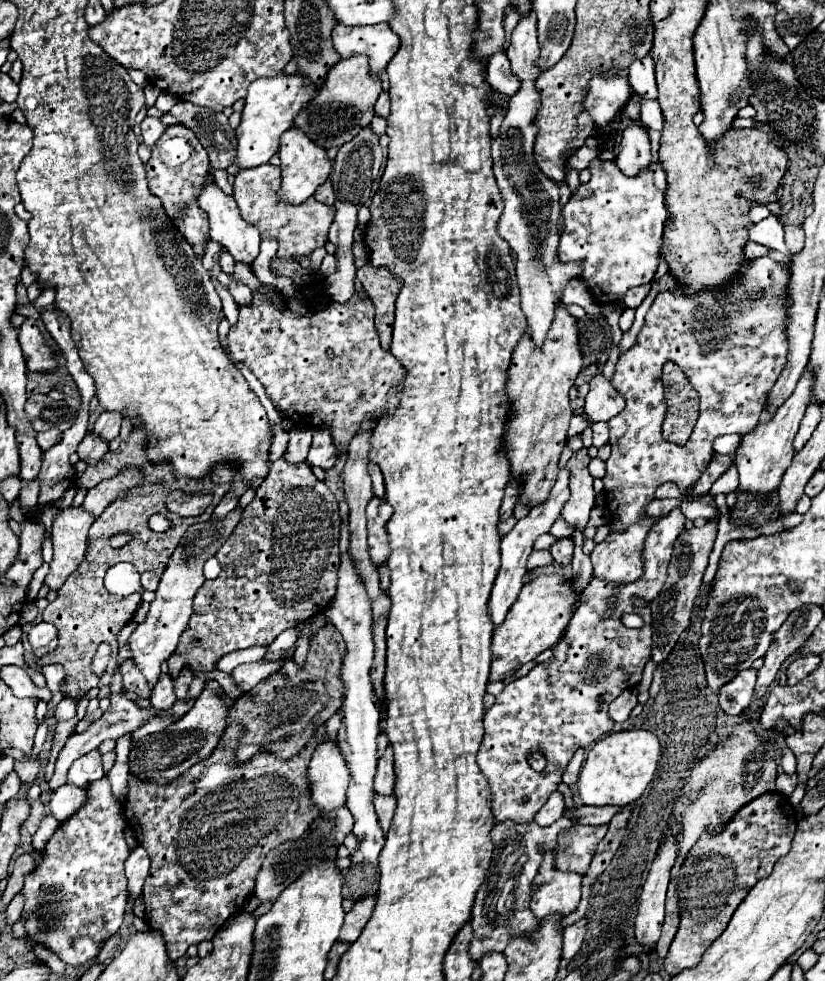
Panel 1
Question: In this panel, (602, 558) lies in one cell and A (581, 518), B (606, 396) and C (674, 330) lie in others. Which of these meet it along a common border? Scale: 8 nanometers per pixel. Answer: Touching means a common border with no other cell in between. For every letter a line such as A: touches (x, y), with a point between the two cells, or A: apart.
A: apart
B: apart
C: touches (628, 525)

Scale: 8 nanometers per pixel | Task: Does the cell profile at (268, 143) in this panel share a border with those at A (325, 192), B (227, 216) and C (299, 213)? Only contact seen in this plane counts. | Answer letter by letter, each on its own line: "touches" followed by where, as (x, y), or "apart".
A: apart
B: apart
C: touches (254, 167)

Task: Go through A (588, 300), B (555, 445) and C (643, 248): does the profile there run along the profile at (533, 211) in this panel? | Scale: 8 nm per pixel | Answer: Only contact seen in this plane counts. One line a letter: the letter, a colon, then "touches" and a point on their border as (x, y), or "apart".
A: touches (565, 286)
B: touches (547, 330)
C: touches (568, 262)

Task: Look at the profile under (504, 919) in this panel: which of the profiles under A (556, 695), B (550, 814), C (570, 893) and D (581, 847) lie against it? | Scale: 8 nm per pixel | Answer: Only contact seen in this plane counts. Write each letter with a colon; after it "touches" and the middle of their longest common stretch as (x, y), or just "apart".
A: touches (514, 822)
B: touches (548, 825)
C: touches (533, 880)
D: touches (558, 837)

